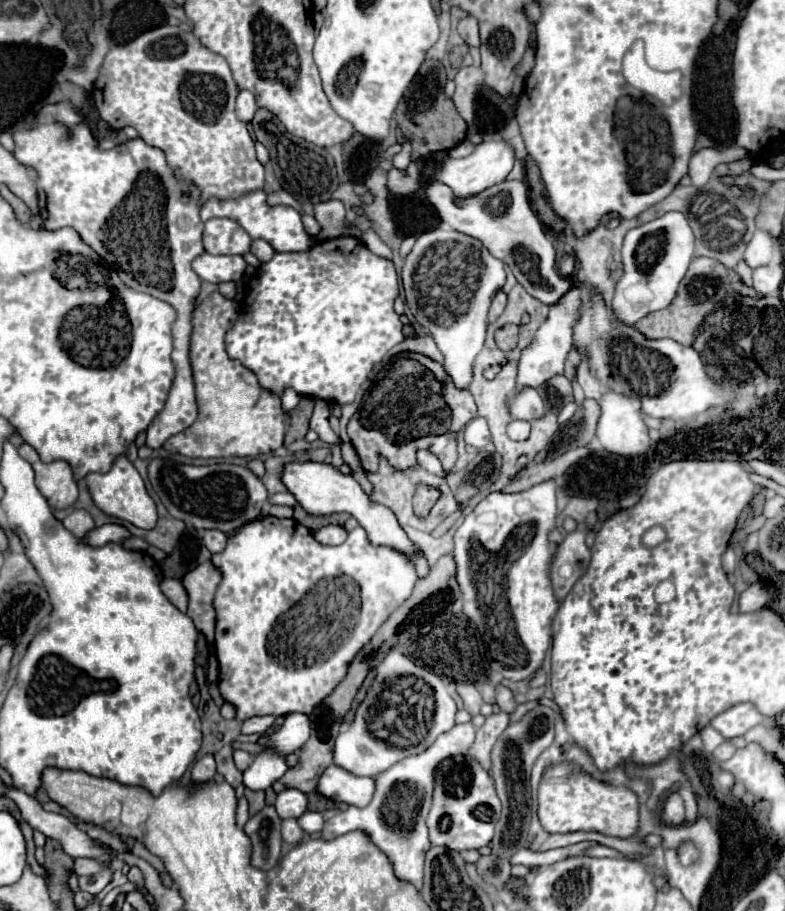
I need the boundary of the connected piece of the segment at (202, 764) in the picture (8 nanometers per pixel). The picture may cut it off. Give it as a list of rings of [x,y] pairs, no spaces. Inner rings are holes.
[[[205,755],[201,757],[193,769],[191,769],[191,781],[193,783],[205,783],[211,781],[215,775],[215,757],[213,755]]]

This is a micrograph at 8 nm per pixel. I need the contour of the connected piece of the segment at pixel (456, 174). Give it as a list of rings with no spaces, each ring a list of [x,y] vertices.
[[[485,141],[485,143],[477,145],[473,149],[473,153],[467,155],[467,157],[461,157],[461,159],[451,159],[449,157],[443,163],[437,181],[441,181],[443,185],[447,185],[453,191],[453,199],[459,205],[465,199],[477,197],[485,189],[507,181],[507,175],[511,173],[513,163],[515,163],[515,149],[507,141]]]

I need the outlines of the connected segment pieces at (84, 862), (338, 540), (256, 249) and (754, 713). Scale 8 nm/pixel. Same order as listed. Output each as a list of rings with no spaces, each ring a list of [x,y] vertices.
[[[75,859],[75,863],[77,863],[77,875],[97,875],[101,869],[105,869],[103,865],[91,859]]]
[[[325,525],[315,533],[315,539],[323,545],[341,545],[347,539],[347,531],[341,525]]]
[[[263,239],[254,240],[251,244],[251,252],[261,261],[261,263],[265,263],[265,261],[269,261],[271,257],[273,257],[273,247],[267,243],[267,241]]]
[[[737,703],[729,707],[727,711],[719,713],[717,717],[711,719],[711,725],[723,735],[723,737],[737,737],[745,735],[751,727],[763,723],[763,715],[757,711],[753,703]]]

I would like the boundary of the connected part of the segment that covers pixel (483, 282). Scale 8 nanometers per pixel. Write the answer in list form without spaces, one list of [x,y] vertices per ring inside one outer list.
[[[451,229],[421,233],[403,265],[403,287],[407,307],[417,323],[433,335],[443,353],[445,373],[457,389],[467,389],[473,379],[473,361],[479,355],[485,331],[487,309],[493,295],[505,285],[505,265],[495,259],[481,241]]]

